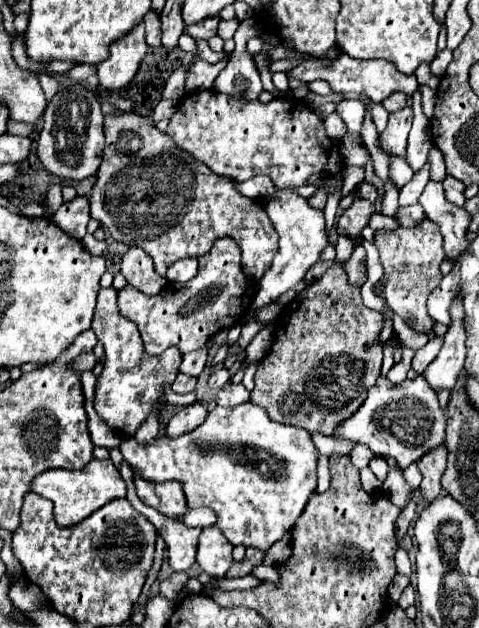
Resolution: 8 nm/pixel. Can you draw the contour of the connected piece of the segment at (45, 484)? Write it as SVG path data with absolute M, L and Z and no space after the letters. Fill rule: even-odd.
M92 459L86 469L80 471L68 471L68 469L50 469L34 479L32 491L50 499L54 503L54 517L60 527L70 527L86 517L90 517L96 509L104 507L106 503L126 497L126 483L120 475L120 471L114 467L110 459Z

